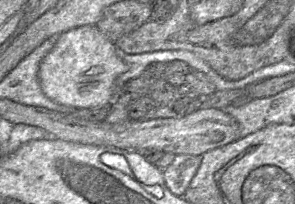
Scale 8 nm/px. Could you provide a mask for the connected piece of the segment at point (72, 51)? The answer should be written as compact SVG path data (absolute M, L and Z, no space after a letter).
M85 25L61 33L51 51L43 58L38 80L43 93L54 102L76 109L101 108L114 100L116 79L128 70L115 44L99 31L96 25Z

